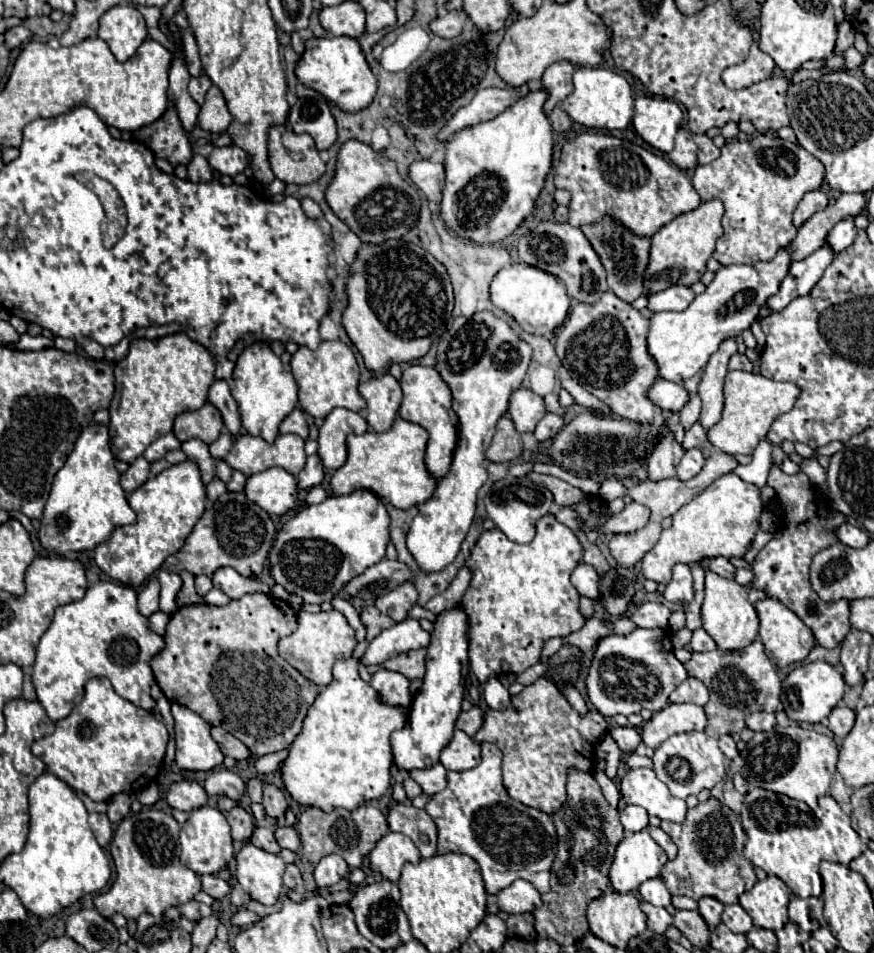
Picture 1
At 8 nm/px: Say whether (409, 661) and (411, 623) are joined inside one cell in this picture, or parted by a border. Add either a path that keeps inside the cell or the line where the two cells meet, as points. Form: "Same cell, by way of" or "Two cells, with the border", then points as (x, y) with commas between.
Two cells, with the border (367, 667), (370, 665), (381, 665), (385, 663), (387, 660), (393, 659), (401, 653), (409, 652), (409, 650), (416, 650), (419, 648), (427, 649)

